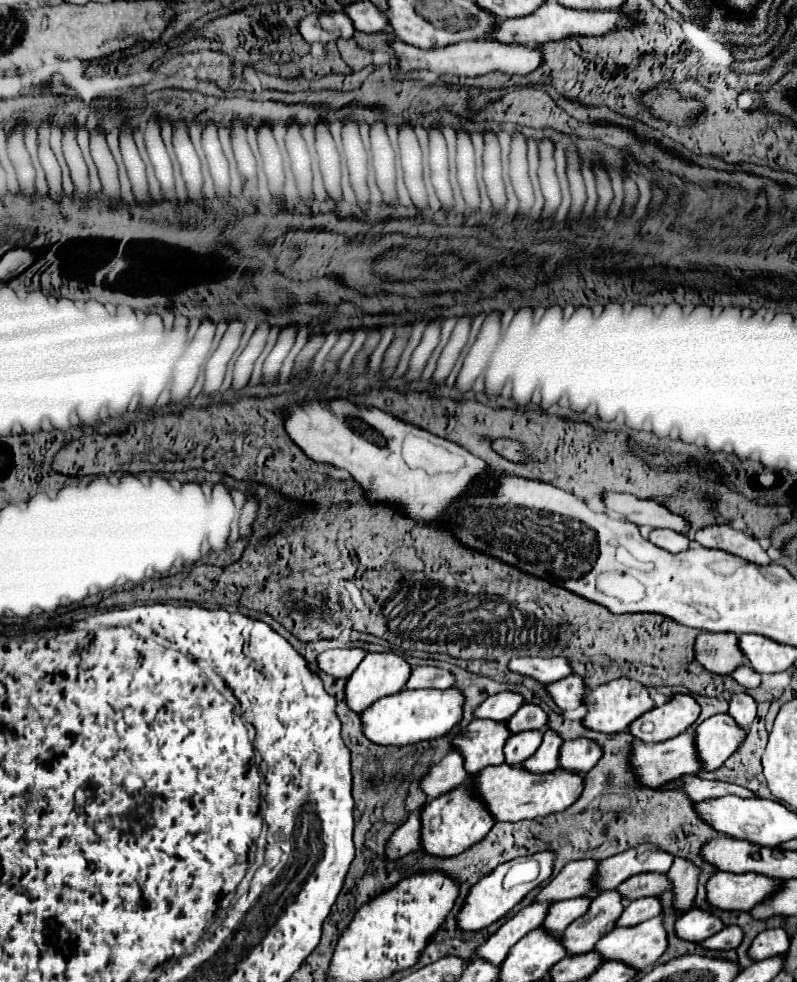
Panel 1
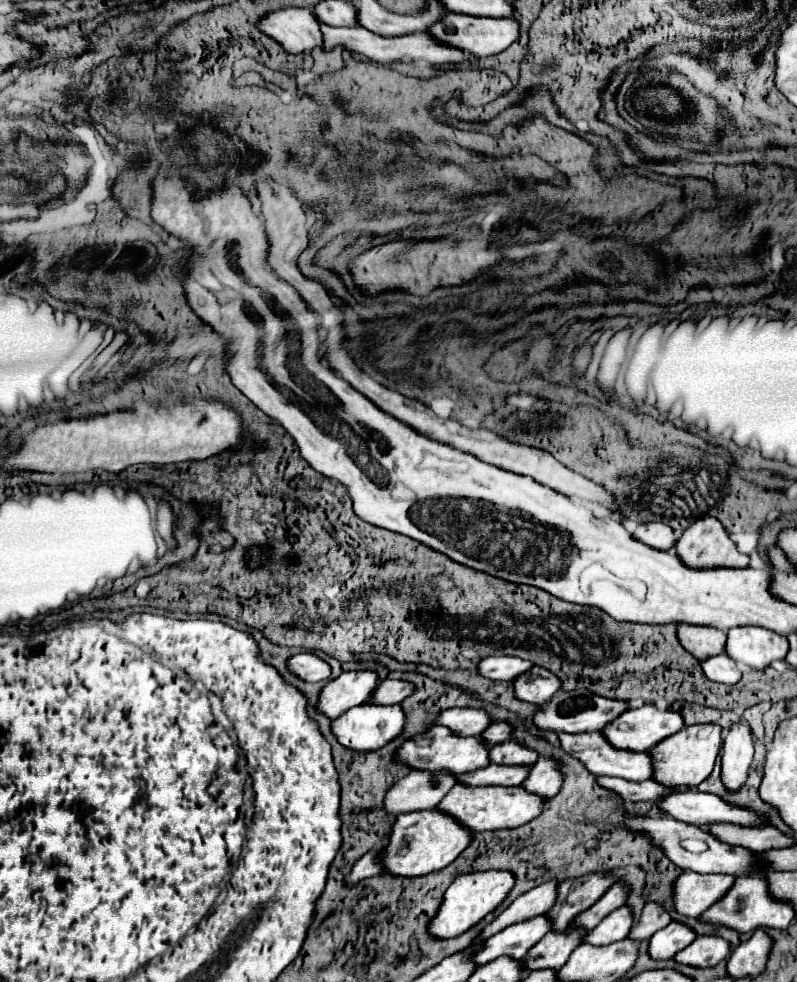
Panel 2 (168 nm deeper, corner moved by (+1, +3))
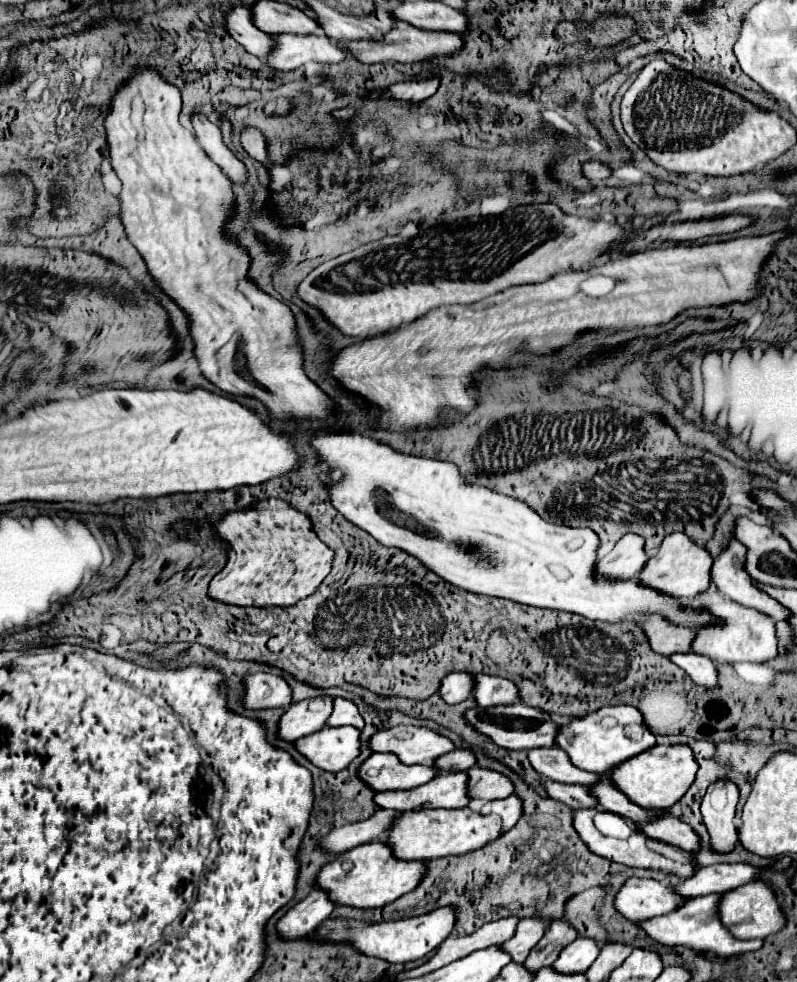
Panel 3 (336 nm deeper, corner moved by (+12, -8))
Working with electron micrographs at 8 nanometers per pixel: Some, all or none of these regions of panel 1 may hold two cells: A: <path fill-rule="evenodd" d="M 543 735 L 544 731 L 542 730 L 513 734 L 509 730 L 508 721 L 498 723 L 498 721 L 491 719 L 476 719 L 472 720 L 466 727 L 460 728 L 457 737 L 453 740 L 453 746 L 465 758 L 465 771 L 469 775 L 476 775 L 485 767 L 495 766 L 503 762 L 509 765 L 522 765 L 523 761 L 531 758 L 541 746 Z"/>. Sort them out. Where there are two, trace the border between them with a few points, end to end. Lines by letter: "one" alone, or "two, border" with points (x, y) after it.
A: two, border (511, 732), (503, 746), (505, 761)

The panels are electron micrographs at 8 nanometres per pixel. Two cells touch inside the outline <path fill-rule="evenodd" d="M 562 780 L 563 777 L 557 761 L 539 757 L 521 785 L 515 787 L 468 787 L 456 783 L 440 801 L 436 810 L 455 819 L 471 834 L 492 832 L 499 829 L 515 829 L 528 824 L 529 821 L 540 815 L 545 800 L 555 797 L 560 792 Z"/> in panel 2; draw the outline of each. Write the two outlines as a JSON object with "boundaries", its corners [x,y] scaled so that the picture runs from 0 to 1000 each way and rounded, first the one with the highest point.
{"boundaries":[[[[676,771],[662,786],[660,793],[651,799],[657,805],[675,810],[684,815],[696,812],[705,800],[705,788],[699,775]]],[[[572,797],[552,816],[547,825],[557,830],[563,830],[576,840],[595,849],[596,847],[617,847],[626,844],[646,844],[662,839],[664,836],[678,830],[683,818],[684,814],[657,805],[657,802],[652,800],[587,801]]]]}

